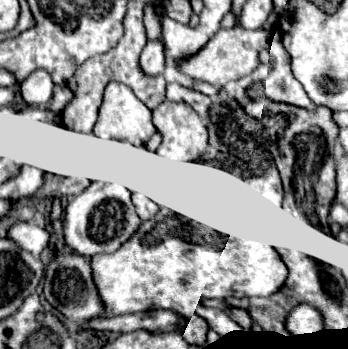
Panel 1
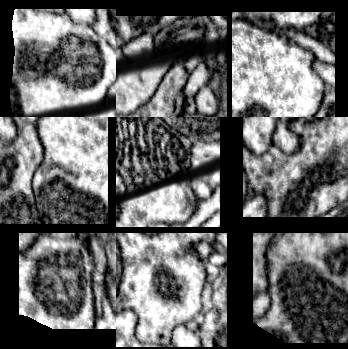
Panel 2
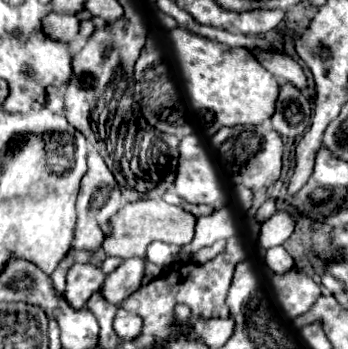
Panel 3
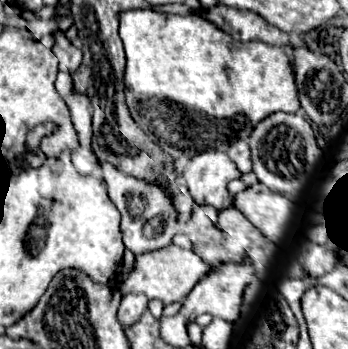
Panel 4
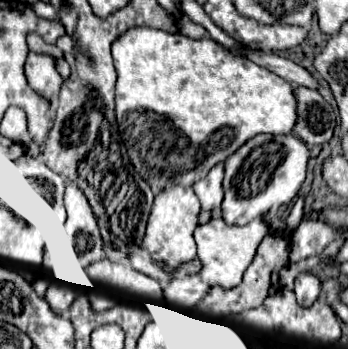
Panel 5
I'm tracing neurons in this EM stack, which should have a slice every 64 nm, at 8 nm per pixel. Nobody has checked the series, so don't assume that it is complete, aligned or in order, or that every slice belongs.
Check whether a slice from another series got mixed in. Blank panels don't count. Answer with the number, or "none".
none

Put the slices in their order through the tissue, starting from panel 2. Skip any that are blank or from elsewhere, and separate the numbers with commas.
2, 3, 5, 1, 4

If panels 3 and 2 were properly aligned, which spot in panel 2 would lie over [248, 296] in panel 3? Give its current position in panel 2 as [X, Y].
[277, 270]

